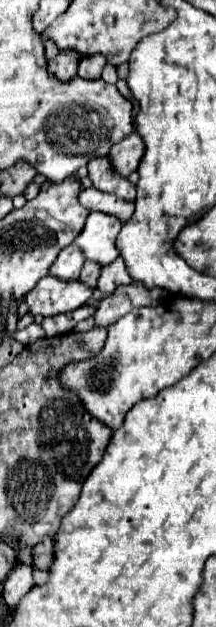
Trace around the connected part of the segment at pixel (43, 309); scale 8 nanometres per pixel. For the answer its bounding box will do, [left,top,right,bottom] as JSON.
[24,275,94,317]

